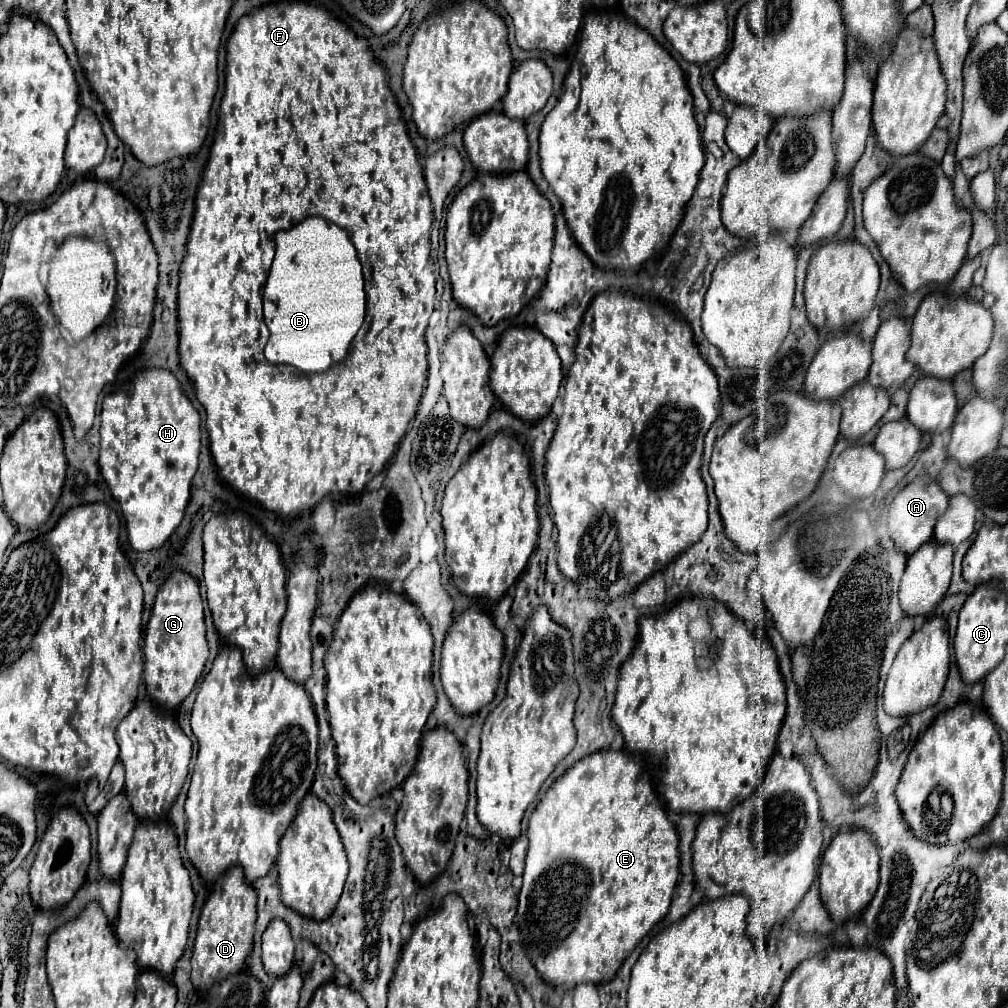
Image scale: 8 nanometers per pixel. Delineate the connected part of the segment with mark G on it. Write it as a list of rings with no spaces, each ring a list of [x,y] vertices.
[[[175,570],[161,584],[161,590],[157,592],[151,618],[145,630],[143,656],[145,656],[143,680],[149,698],[167,712],[175,710],[193,690],[209,656],[199,582],[191,574]]]

